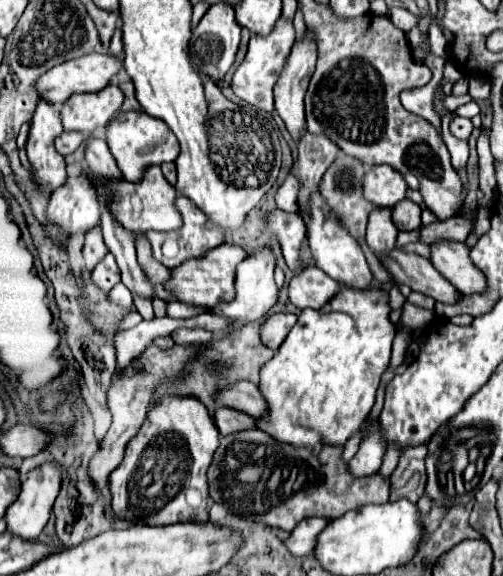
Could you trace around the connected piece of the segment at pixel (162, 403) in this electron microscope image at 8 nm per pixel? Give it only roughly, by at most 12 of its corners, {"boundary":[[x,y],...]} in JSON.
{"boundary":[[161,396],[109,476],[115,514],[207,520],[219,430]]}

